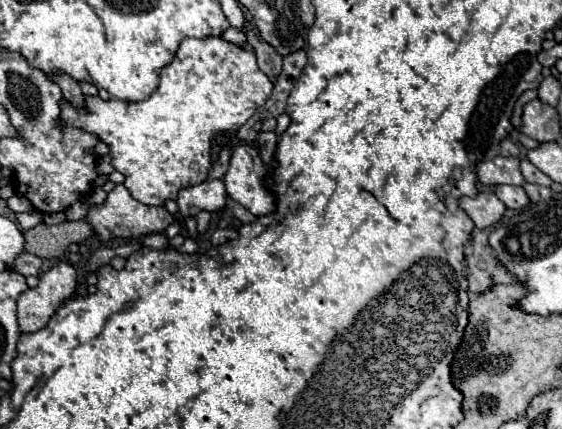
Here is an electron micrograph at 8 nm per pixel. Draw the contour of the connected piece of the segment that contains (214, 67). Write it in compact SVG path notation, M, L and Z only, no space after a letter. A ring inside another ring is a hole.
M209 37L209 39L183 39L175 57L173 57L173 63L169 63L163 71L161 71L161 81L159 81L159 87L157 91L147 99L147 101L141 101L141 103L127 103L127 101L121 101L121 99L107 99L103 101L101 97L85 97L85 105L83 109L75 107L71 101L67 99L61 99L59 105L61 105L61 115L59 115L59 125L71 125L75 129L81 129L85 133L91 133L91 135L97 135L99 141L103 141L107 147L109 147L109 155L111 155L111 165L115 167L115 171L123 173L125 175L125 187L127 191L131 193L133 199L137 199L139 203L143 205L153 205L153 207L161 207L167 199L177 199L177 193L179 189L185 189L185 187L191 187L191 185L199 185L201 181L205 181L209 169L211 169L211 141L215 135L219 133L235 133L241 125L245 125L245 121L265 103L265 99L269 97L273 89L273 83L269 81L269 77L257 67L255 63L255 53L253 51L247 51L247 49L241 49L237 45L231 45L227 41L223 41L221 37Z

